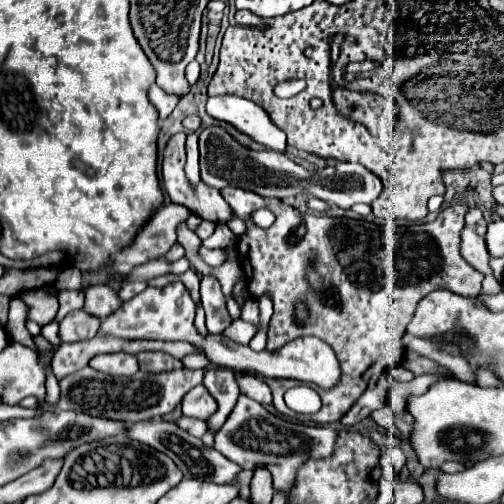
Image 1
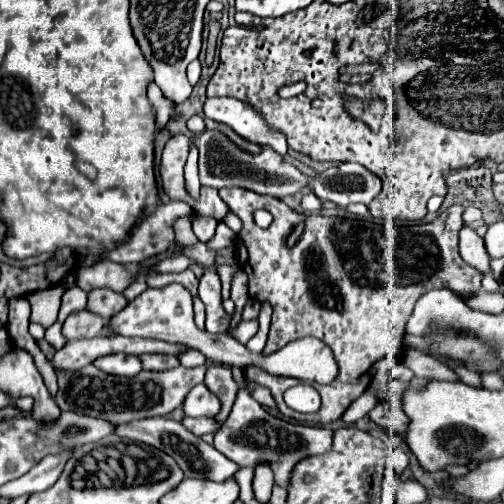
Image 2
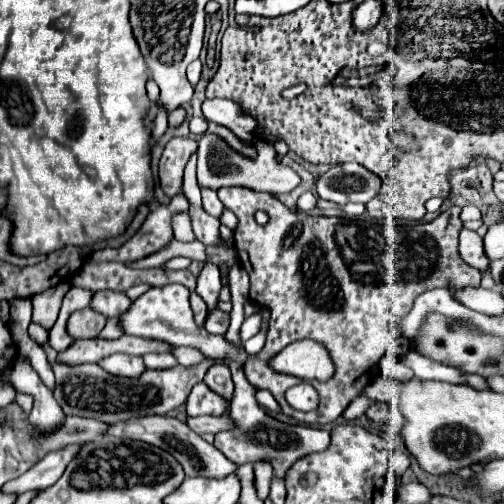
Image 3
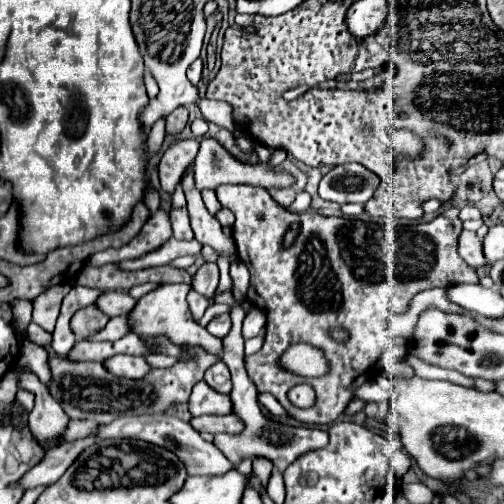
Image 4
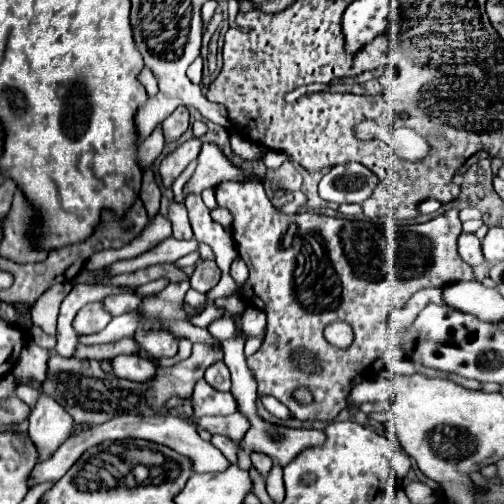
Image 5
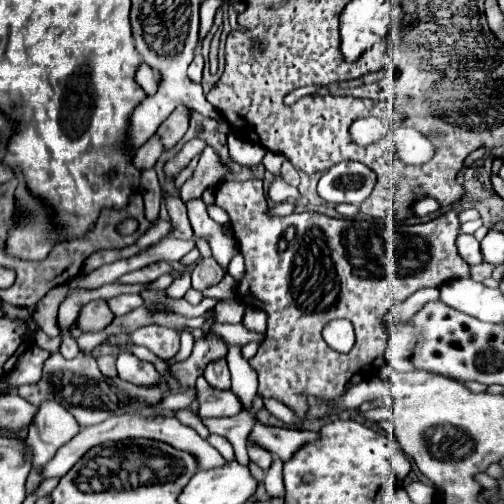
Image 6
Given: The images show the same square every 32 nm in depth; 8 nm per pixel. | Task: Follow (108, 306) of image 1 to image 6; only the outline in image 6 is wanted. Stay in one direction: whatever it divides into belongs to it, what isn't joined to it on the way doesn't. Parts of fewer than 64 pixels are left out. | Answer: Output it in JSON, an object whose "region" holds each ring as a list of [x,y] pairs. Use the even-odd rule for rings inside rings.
{"region":[[[120,294],[120,296],[114,296],[108,300],[108,304],[112,306],[112,312],[114,316],[124,316],[128,312],[132,312],[134,308],[142,306],[144,300],[140,294]]]}

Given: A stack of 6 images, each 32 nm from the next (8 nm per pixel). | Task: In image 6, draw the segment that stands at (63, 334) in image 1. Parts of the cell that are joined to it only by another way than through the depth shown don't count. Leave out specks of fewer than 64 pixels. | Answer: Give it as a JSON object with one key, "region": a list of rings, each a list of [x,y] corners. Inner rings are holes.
{"region":[[[102,298],[88,302],[78,314],[78,326],[82,330],[88,330],[88,332],[104,330],[112,324],[112,320],[114,320],[114,314],[108,308],[108,302]]]}

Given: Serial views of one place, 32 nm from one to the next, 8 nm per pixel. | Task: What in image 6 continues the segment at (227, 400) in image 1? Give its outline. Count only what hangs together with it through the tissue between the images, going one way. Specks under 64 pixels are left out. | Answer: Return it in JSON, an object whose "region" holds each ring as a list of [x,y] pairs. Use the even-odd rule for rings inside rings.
{"region":[[[214,360],[204,368],[204,378],[208,380],[210,386],[214,388],[230,388],[230,372],[228,372],[228,364],[226,360]]]}

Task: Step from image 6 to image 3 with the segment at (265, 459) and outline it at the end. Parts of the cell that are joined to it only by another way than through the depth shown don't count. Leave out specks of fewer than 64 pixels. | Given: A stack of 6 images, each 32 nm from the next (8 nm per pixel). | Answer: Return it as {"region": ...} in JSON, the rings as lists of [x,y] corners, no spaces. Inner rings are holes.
{"region":[[[266,460],[254,462],[254,478],[256,478],[256,490],[258,496],[264,500],[268,498],[268,490],[270,490],[270,480],[272,480],[274,472],[272,472],[272,464]]]}

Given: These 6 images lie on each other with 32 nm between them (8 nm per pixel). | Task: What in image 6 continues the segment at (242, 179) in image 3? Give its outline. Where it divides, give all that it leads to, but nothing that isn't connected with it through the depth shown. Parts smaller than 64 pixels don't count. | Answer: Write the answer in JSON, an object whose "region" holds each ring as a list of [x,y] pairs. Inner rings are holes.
{"region":[[[206,148],[200,156],[200,162],[194,170],[194,176],[190,180],[184,182],[182,186],[182,202],[188,202],[188,200],[194,200],[194,198],[200,198],[202,196],[202,190],[210,188],[210,186],[216,186],[218,182],[224,180],[224,174],[226,174],[226,168],[220,164],[218,160],[218,154],[214,152],[214,148]]]}

